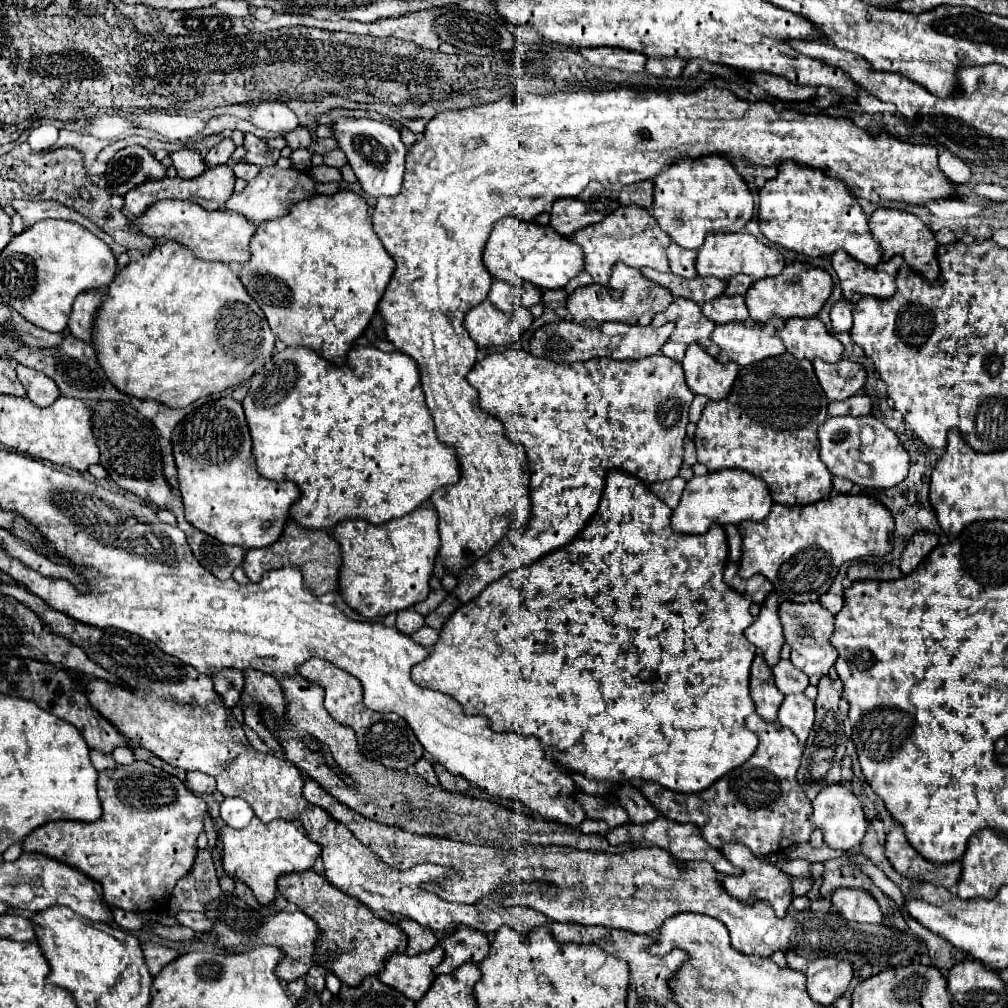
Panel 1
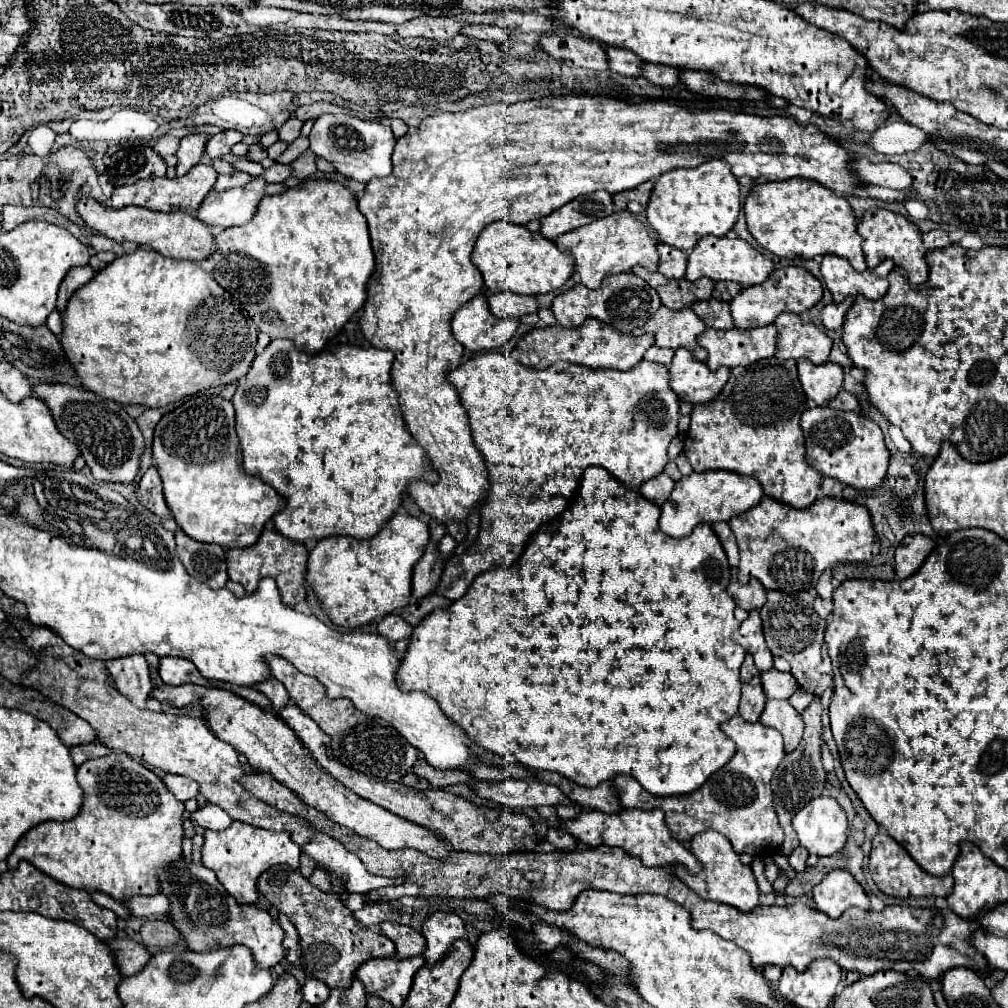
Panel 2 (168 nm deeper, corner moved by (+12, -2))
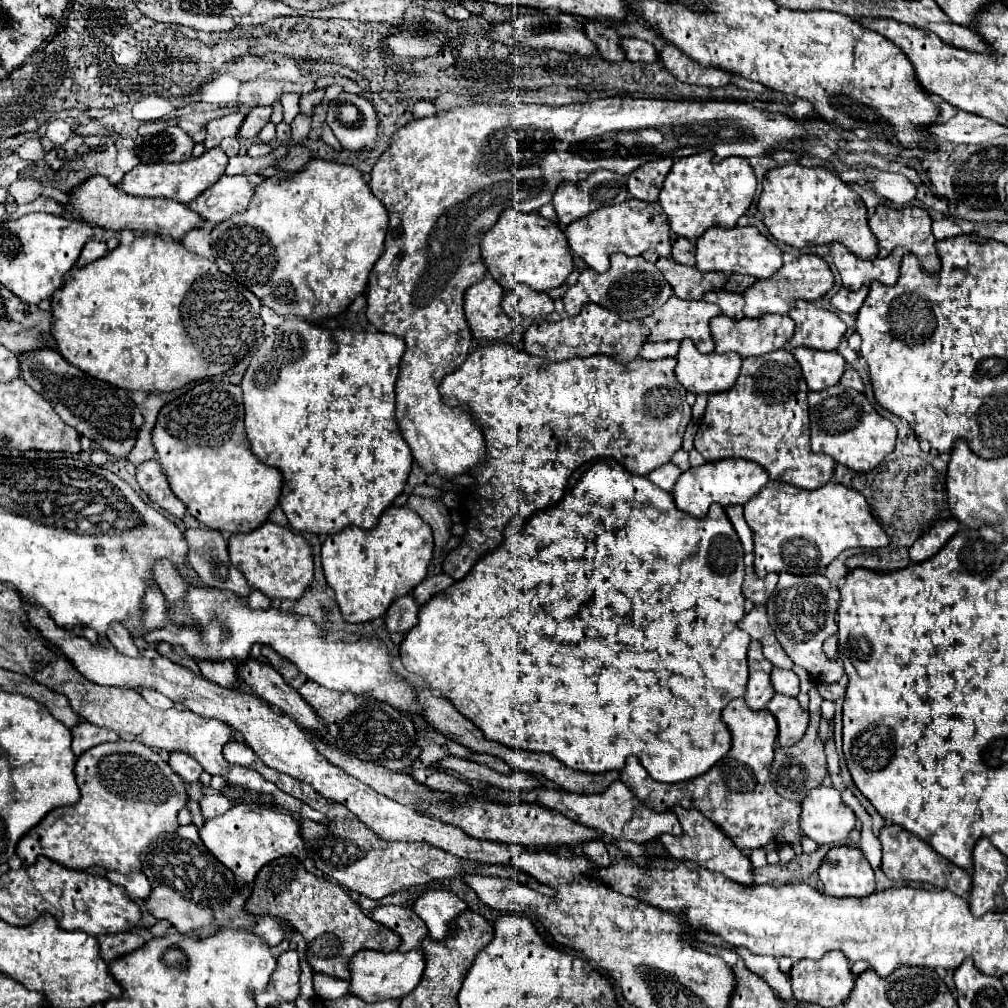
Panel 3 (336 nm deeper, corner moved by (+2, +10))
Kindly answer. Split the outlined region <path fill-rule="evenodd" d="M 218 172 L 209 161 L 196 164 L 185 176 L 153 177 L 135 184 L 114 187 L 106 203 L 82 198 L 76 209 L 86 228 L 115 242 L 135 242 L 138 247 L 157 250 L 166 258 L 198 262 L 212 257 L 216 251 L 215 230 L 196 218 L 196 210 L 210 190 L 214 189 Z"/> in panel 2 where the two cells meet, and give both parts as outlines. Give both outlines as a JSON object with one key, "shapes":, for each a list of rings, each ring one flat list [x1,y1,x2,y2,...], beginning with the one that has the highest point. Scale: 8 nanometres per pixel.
{"shapes":[[[209,161,196,164,185,176,167,178,153,177,137,180,135,184,114,187,110,198,107,198,106,204,115,209,123,209,127,206,141,206,155,212,177,212,195,214,201,203,210,190,214,189,218,172,210,165]],[[82,198,76,206,79,217,86,228,99,233,115,242,135,242,138,247,149,247,157,250,166,258,191,260,198,262,212,257,216,251,215,230,196,218,195,214,184,211,163,213,151,211,141,206,127,206,123,209,98,202,93,198]]]}

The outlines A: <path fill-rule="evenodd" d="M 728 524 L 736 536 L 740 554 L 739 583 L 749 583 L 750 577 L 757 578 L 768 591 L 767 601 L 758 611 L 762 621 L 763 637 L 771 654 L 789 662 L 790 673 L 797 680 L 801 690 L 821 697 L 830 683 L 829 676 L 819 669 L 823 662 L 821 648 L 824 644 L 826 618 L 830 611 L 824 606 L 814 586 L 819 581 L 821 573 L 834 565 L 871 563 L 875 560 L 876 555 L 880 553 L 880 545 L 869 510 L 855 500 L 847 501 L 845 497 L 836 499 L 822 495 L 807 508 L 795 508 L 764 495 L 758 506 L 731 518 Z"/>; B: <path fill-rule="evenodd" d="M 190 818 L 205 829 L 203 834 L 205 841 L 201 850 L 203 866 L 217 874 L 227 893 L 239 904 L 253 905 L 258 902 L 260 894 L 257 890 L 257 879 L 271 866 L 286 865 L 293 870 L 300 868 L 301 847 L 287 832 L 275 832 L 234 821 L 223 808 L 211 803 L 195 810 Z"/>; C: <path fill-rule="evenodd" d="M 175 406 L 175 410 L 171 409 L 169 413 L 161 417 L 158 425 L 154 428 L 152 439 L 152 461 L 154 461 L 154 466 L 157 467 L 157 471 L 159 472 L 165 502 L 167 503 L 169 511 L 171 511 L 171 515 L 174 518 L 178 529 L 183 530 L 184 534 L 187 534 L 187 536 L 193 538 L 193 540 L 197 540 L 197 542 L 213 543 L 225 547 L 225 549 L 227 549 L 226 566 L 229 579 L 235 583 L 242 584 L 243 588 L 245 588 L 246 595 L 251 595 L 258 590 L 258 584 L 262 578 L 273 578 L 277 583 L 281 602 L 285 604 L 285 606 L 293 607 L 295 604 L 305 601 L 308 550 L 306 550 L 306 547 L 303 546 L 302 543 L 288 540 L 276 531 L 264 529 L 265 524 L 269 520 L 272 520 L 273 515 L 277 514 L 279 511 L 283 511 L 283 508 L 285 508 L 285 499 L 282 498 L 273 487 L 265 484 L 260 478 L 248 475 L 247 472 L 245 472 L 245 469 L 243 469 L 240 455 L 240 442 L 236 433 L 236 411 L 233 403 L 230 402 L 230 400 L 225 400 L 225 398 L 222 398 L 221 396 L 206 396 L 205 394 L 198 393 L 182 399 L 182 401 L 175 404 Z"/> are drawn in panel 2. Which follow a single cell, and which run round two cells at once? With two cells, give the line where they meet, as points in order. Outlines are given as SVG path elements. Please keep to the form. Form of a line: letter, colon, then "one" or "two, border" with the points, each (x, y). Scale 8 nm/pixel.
A: two, border (813, 587), (794, 593), (780, 592), (775, 589), (768, 591)
B: two, border (234, 821), (220, 830), (205, 830)
C: two, border (264, 529), (251, 545), (231, 547), (227, 550)

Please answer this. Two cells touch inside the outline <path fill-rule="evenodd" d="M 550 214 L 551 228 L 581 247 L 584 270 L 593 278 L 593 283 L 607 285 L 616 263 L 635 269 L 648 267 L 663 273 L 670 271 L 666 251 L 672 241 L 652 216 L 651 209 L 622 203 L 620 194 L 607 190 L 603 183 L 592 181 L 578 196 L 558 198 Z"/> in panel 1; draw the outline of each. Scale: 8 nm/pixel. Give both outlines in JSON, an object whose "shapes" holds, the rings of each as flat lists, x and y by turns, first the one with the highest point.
{"shapes":[[[592,181,578,196,555,200,550,210,550,225,560,236,570,239,581,228,606,219,621,203,620,194]],[[621,203,611,215,606,216,606,219,574,232,570,240,581,247,584,255,584,270,590,274,593,283,596,284,608,284,612,267,616,263,623,263,635,269,648,267,663,273,670,271,666,251,668,244,672,243,671,238,660,228,658,220,652,216,651,209,639,205]]]}

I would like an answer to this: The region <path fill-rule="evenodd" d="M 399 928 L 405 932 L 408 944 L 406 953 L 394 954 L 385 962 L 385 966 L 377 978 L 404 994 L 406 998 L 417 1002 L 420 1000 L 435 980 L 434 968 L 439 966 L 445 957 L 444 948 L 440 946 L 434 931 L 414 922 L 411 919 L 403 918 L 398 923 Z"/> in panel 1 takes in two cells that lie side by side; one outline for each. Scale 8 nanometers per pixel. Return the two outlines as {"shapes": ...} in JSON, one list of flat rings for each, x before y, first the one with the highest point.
{"shapes":[[[403,918,398,923,399,928,405,932,408,944,406,946,406,953,408,956,418,956,431,950,438,943,434,931,414,922,411,919]],[[438,942,435,947,418,956,394,954,385,962,377,978,404,994,406,998,417,1002,435,980,434,968,439,966,445,957,444,948]]]}

